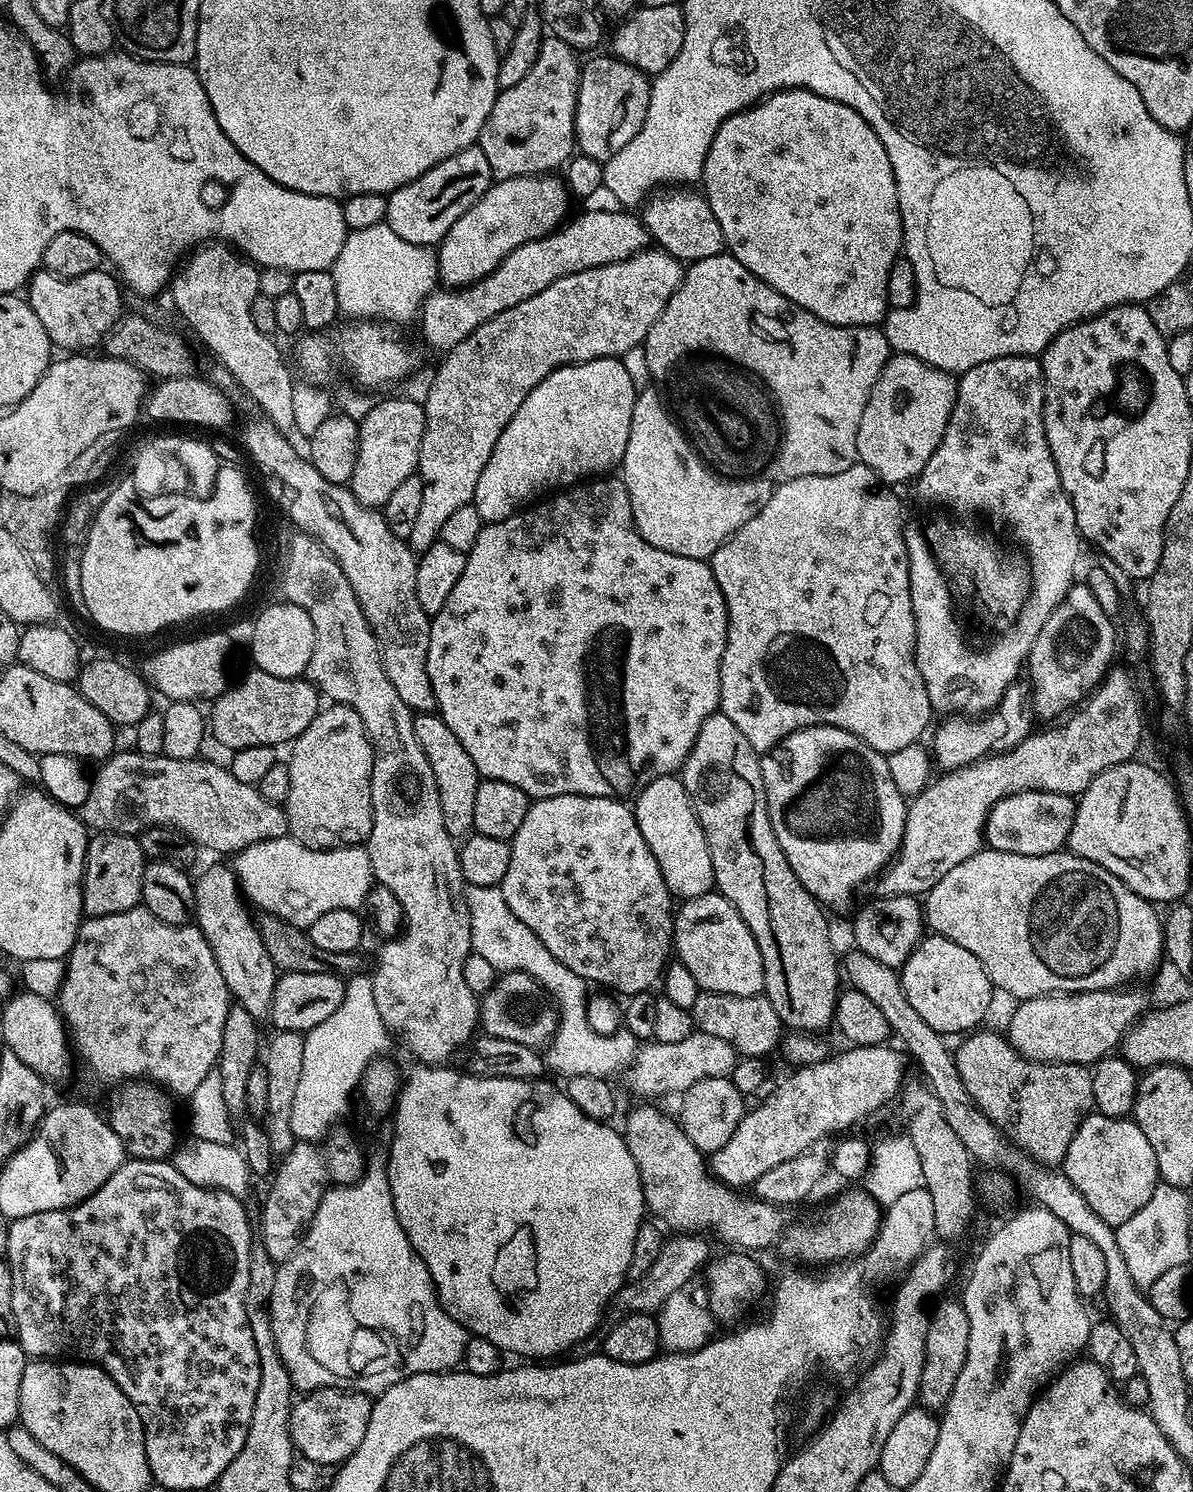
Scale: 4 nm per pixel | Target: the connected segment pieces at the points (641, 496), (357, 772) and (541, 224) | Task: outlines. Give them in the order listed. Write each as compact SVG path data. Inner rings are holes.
M649 386L637 395L634 402L634 414L630 418L630 438L626 442L626 454L622 461L622 479L628 487L628 501L632 507L632 520L650 546L658 546L658 550L666 550L670 554L682 554L682 558L698 558L708 560L766 502L770 502L770 494L774 487L767 478L732 479L725 478L712 470L697 456L682 431L681 425L664 409L660 396Z
M329 703L302 730L297 740L291 741L292 760L287 761L290 770L290 794L283 802L288 816L288 831L295 839L311 848L347 848L360 846L367 841L372 829L372 744L368 741L362 718L349 704Z
M552 174L496 180L478 202L444 235L438 245L441 285L464 288L486 278L518 246L555 232L565 223L570 193L563 179Z

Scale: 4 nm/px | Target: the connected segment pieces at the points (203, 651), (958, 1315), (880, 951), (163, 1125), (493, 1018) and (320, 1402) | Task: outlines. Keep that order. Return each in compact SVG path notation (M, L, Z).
M212 632L209 636L184 640L181 644L172 644L169 648L154 653L142 667L142 675L159 695L161 692L168 696L169 701L211 702L230 687L228 655L231 652L231 638L220 632Z
M940 1298L931 1305L926 1330L926 1350L924 1351L924 1365L920 1379L919 1403L929 1410L942 1410L954 1390L954 1382L958 1374L962 1374L962 1362L966 1362L966 1346L970 1346L970 1318L966 1318L966 1310L959 1299L944 1300Z
M914 896L872 898L872 901L857 914L856 921L852 924L855 947L895 970L903 968L925 932L924 910L921 901Z
M128 1082L115 1092L110 1123L124 1140L127 1151L137 1160L168 1160L178 1145L173 1097L155 1082Z
M505 972L497 975L492 989L483 993L479 1001L479 1027L485 1036L510 1038L510 1042L522 1042L522 1046L544 1050L556 1035L557 1017L548 1016L549 1001L546 999L544 988L530 974Z
M318 1388L303 1395L292 1407L291 1436L293 1447L314 1462L340 1465L365 1438L373 1401L365 1393L338 1388Z

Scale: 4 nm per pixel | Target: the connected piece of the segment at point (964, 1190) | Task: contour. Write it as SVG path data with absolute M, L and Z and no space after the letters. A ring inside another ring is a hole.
M907 1079L898 1094L898 1105L902 1110L905 1120L908 1122L906 1134L911 1138L914 1148L918 1153L918 1160L922 1165L923 1187L925 1187L933 1199L935 1230L934 1234L939 1236L960 1236L968 1228L970 1218L974 1212L974 1174L972 1167L974 1161L970 1157L966 1146L962 1144L959 1137L951 1129L946 1116L943 1114L943 1106L933 1093L927 1083L921 1079Z

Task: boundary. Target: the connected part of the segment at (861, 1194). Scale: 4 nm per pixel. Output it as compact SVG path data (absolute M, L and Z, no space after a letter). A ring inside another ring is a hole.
M857 1188L852 1192L844 1193L829 1210L824 1222L818 1223L816 1226L802 1226L799 1230L794 1232L789 1231L780 1242L783 1252L794 1258L800 1258L804 1262L810 1264L824 1264L820 1266L826 1266L828 1262L846 1262L850 1259L855 1259L861 1253L863 1253L869 1245L873 1243L876 1237L879 1235L879 1228L882 1223L882 1208L875 1199L868 1192L862 1188Z

